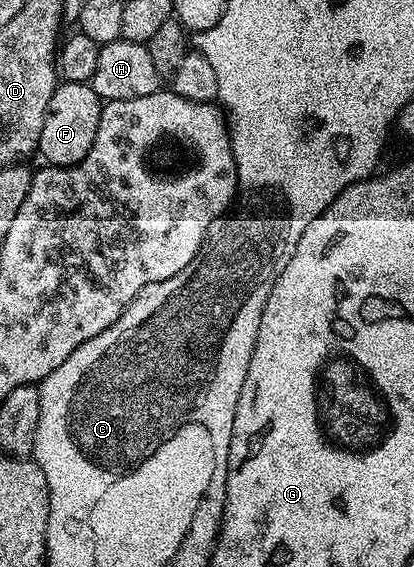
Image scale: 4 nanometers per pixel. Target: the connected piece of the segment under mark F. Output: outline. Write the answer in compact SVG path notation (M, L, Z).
M61 81L47 103L47 115L43 119L43 131L39 135L37 148L50 166L78 165L91 151L95 143L95 131L99 131L102 100L93 90L92 84L84 81Z

